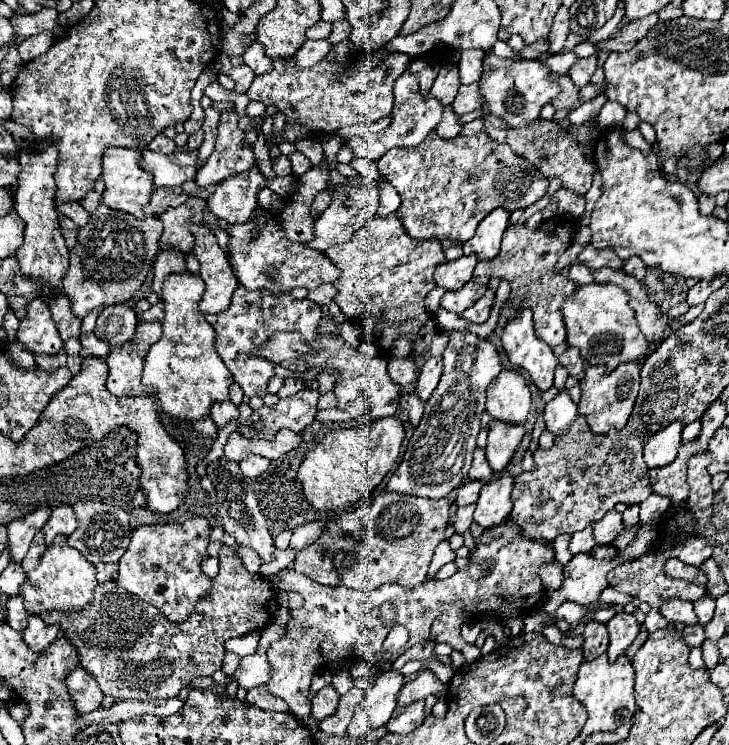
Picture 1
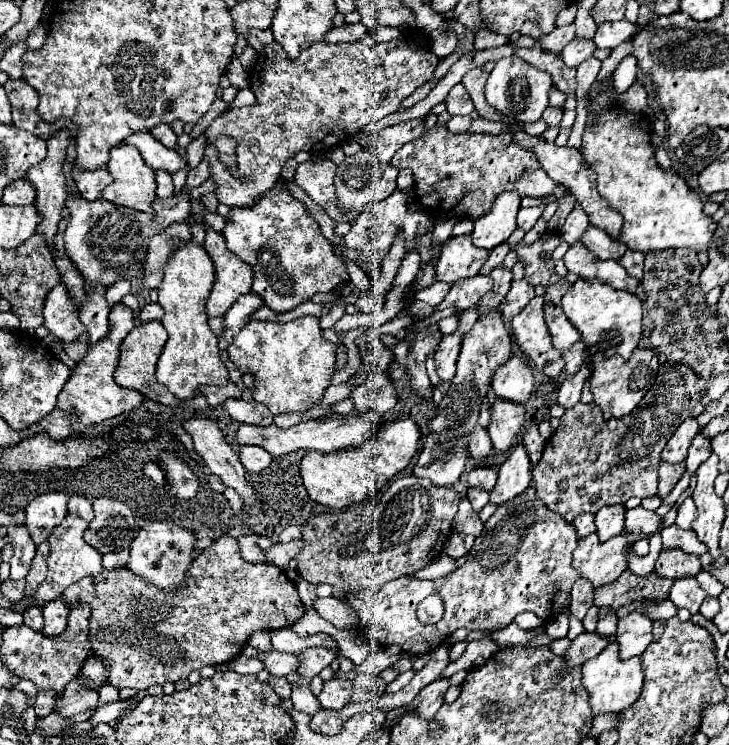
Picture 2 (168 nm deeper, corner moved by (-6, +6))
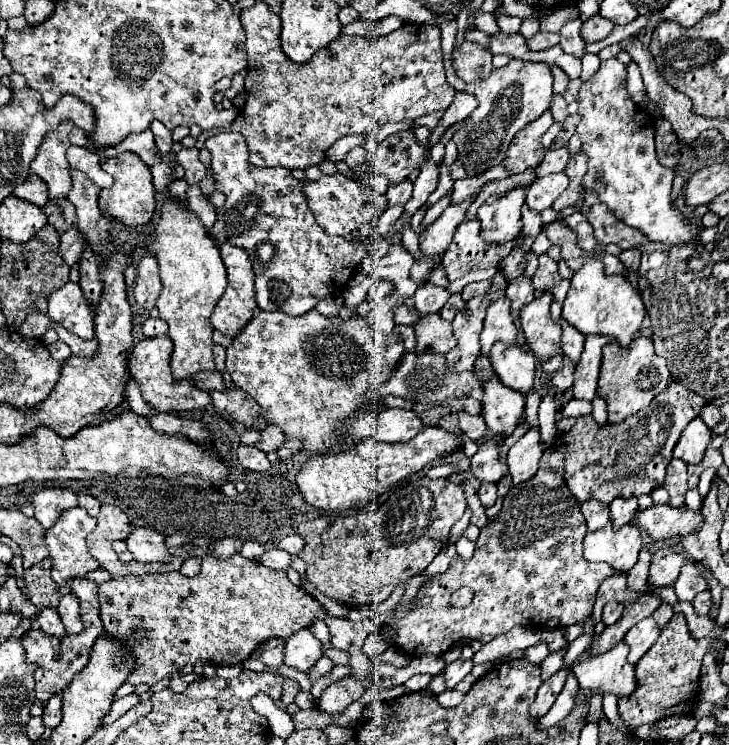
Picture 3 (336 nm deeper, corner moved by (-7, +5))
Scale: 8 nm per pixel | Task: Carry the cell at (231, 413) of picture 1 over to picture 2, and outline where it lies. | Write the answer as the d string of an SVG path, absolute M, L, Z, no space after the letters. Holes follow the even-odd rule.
M233 382L227 386L201 386L201 394L211 406L223 406L227 398L241 398L241 390Z

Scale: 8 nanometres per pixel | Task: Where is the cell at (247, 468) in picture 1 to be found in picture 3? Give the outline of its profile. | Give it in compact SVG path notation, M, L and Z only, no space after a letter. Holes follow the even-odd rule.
M238 447L236 453L238 453L238 461L248 471L266 471L270 467L270 461L266 459L266 455L256 447Z

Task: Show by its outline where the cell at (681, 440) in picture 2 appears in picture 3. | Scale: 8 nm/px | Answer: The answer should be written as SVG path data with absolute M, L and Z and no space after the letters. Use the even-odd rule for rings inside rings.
M696 417L692 423L688 423L684 435L674 447L674 457L682 459L684 463L700 463L710 439L712 439L710 427L700 417Z

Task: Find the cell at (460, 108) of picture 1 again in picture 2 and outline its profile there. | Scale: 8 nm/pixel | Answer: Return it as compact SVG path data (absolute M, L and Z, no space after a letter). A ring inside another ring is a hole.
M457 84L457 86L451 88L451 92L447 96L447 112L449 114L459 114L459 116L465 116L465 114L473 112L473 102L471 102L463 84Z

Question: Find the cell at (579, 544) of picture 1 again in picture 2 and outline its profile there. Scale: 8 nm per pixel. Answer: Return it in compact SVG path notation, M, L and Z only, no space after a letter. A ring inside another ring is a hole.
M607 506L607 508L601 508L595 514L597 536L599 536L601 542L609 540L611 536L621 534L621 530L623 530L623 514L625 514L625 506Z

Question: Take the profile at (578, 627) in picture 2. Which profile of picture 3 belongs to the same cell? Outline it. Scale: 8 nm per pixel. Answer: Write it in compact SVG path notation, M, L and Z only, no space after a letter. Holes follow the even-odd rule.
M567 649L552 652L541 664L541 677L543 681L548 680L553 674L559 671L564 665L564 656Z

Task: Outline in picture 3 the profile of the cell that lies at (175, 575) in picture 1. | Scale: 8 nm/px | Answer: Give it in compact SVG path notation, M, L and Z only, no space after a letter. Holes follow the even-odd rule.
M136 527L130 531L126 537L126 545L130 553L134 555L136 561L140 563L152 563L152 561L166 561L170 557L166 545L164 545L164 535L152 529Z

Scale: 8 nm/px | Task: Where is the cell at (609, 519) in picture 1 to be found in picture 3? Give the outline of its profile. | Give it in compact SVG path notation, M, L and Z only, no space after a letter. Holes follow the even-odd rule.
M654 505L650 509L638 511L636 525L652 539L672 539L700 531L702 515L700 511L690 511L688 507L674 509L670 505Z

